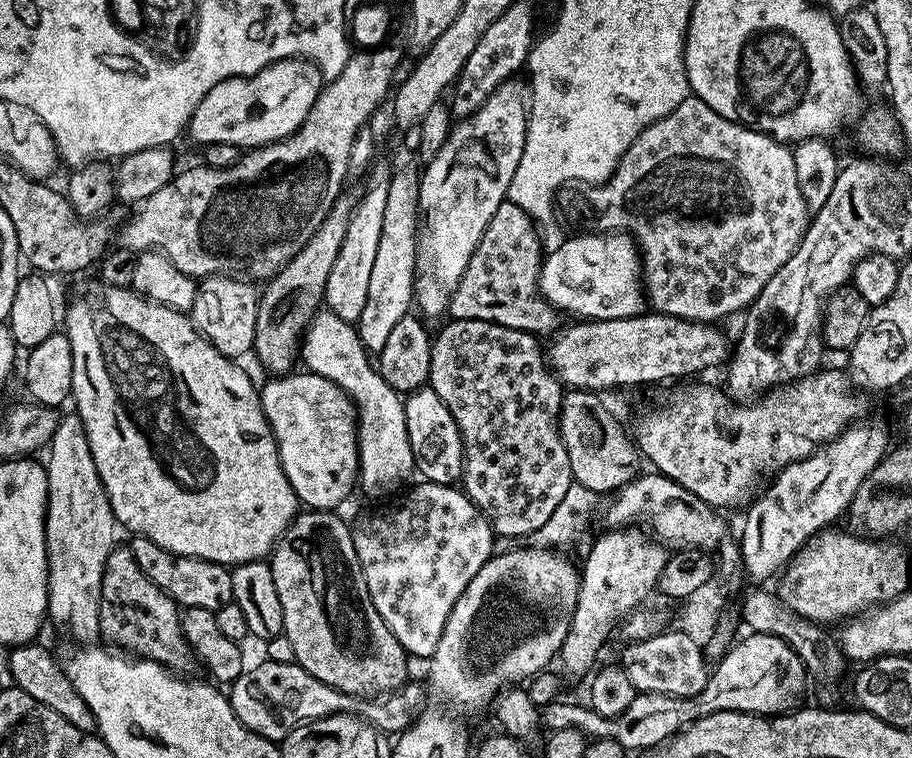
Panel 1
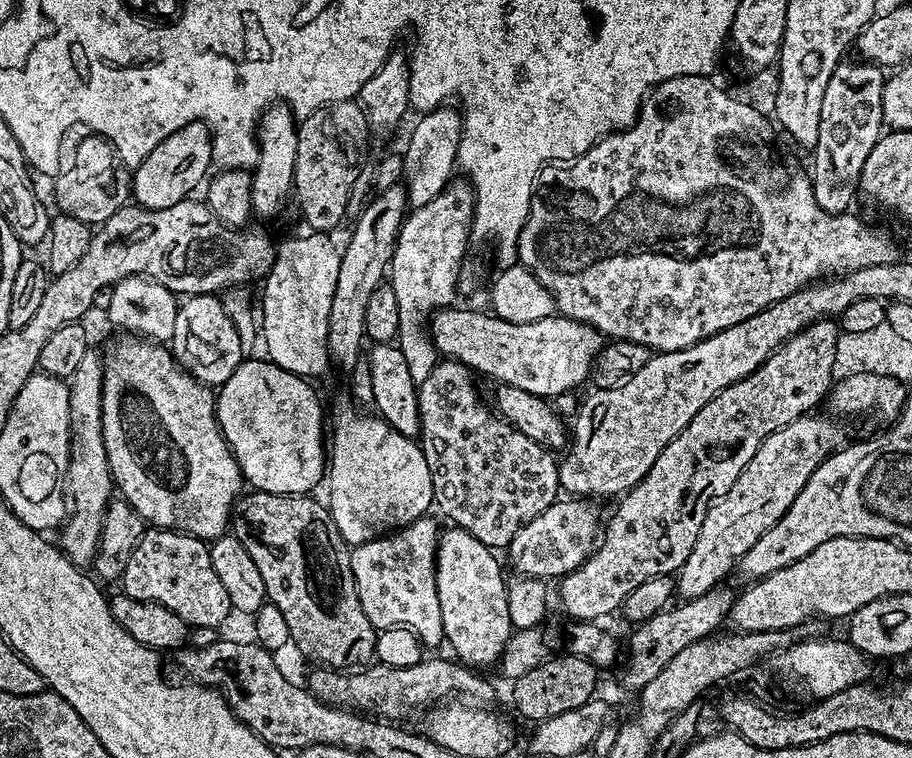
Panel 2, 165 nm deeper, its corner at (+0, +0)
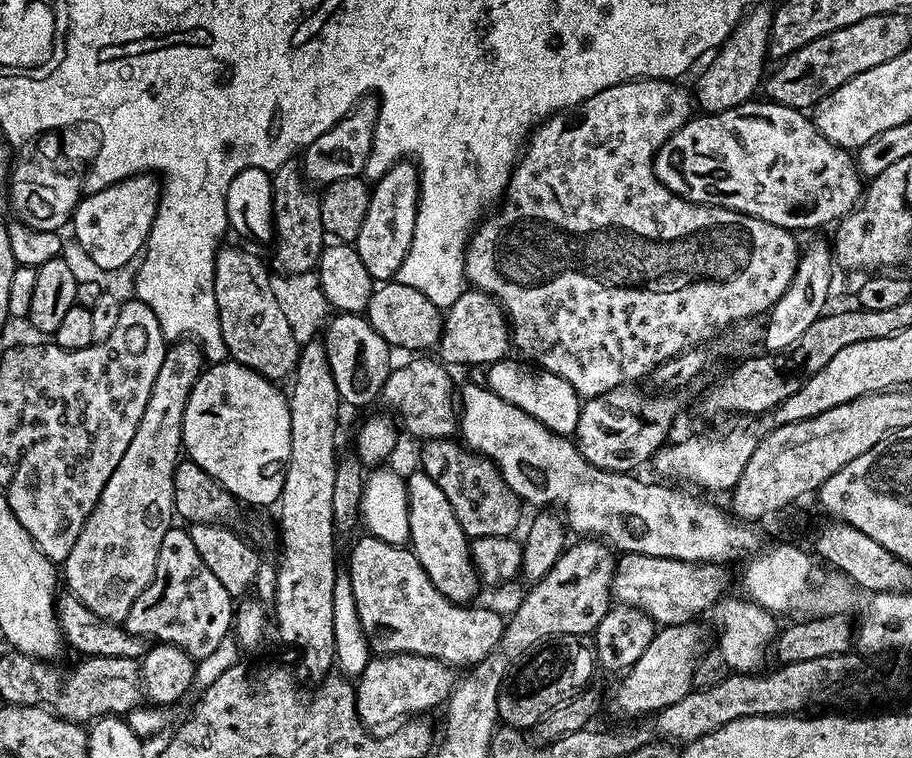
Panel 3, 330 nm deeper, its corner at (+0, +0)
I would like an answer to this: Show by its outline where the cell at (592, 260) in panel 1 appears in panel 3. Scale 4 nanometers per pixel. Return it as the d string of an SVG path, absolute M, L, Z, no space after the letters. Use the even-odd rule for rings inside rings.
M466 290L458 302L454 302L443 313L438 356L445 365L495 364L509 355L508 348L510 352L510 325L504 309L488 293Z

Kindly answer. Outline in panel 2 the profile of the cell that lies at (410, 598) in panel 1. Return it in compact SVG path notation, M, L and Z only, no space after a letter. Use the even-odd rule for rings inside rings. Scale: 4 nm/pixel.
M425 514L405 528L397 528L396 531L377 536L370 542L355 545L350 558L350 570L354 570L358 602L362 602L362 610L366 610L366 618L370 618L370 622L378 630L405 628L412 631L421 645L428 650L445 643L442 606L438 602L436 585L436 549L440 546L441 531L441 525L436 525L432 514Z

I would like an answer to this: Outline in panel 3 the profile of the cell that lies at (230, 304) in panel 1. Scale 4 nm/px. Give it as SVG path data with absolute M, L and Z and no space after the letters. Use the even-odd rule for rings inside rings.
M172 342L167 345L162 366L158 366L158 378L154 378L154 386L150 390L150 398L146 402L146 410L142 410L142 422L138 422L138 430L134 430L134 438L130 438L130 446L126 446L126 454L122 454L122 462L114 466L114 474L110 474L110 482L102 486L102 494L90 514L90 518L82 526L82 534L78 534L78 542L74 542L74 550L62 561L62 580L68 583L67 591L101 620L122 622L128 617L130 606L146 590L146 586L154 578L154 570L158 562L158 550L162 546L162 538L168 528L174 524L174 470L182 459L182 422L186 402L190 398L190 390L200 377L205 367L206 357L196 342Z

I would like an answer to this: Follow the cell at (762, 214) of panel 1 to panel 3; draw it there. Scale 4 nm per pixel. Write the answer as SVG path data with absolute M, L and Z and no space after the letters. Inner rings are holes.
M627 80L606 90L598 90L594 98L584 101L578 109L580 120L576 114L549 116L531 133L526 147L521 151L516 167L508 177L508 189L504 192L502 203L495 209L496 216L489 215L471 233L468 251L464 254L464 274L467 283L473 289L488 293L504 309L510 325L510 340L515 351L517 348L521 352L517 353L533 365L543 368L550 374L558 374L558 378L570 382L570 386L574 386L581 398L602 396L615 388L640 382L636 380L642 379L643 376L645 379L659 364L665 364L680 353L687 352L689 348L703 345L703 340L710 339L712 335L715 337L723 333L732 325L739 324L741 320L759 317L759 312L767 313L772 305L778 302L778 298L786 294L786 286L790 286L800 261L801 245L796 245L796 240L792 237L795 235L789 229L779 228L770 222L762 222L762 218L754 218L734 210L683 200L670 190L666 190L666 186L662 186L656 171L652 168L653 162L656 161L656 151L694 112L694 100L689 89L687 92L678 85L679 83L671 80Z

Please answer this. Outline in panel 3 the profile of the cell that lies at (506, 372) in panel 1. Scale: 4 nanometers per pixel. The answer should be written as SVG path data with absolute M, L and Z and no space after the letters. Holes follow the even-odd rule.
M455 439L425 440L419 467L438 482L454 510L454 518L470 538L477 536L512 536L520 524L522 501L504 484L499 472L489 461L469 454Z

